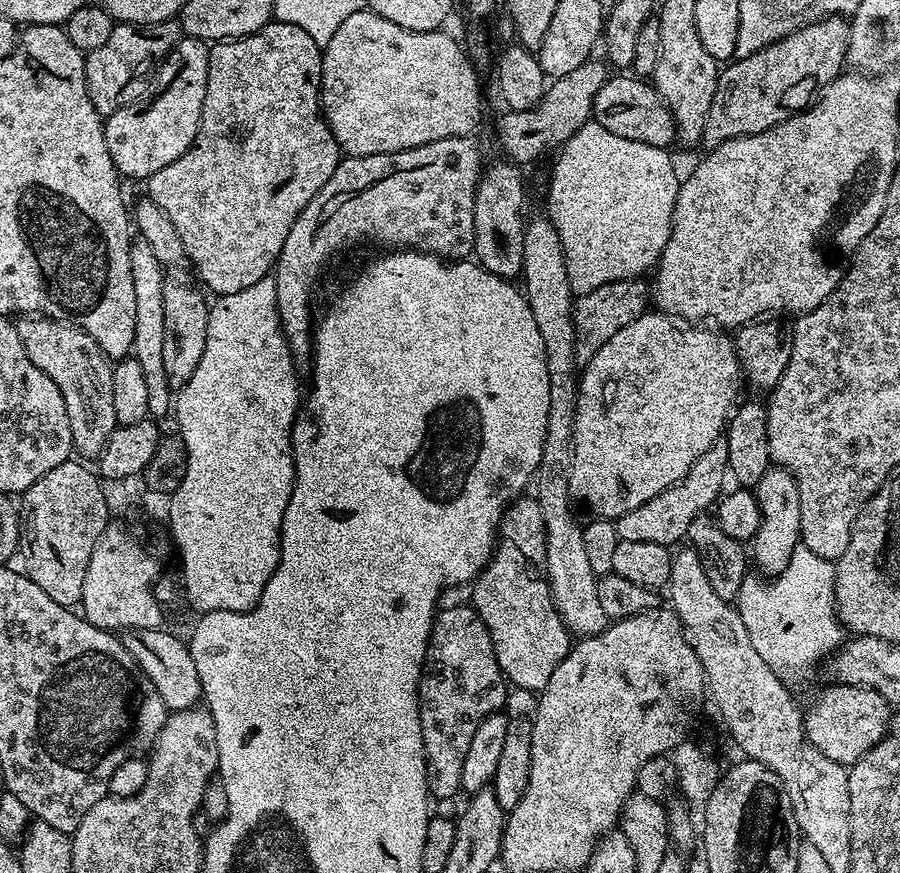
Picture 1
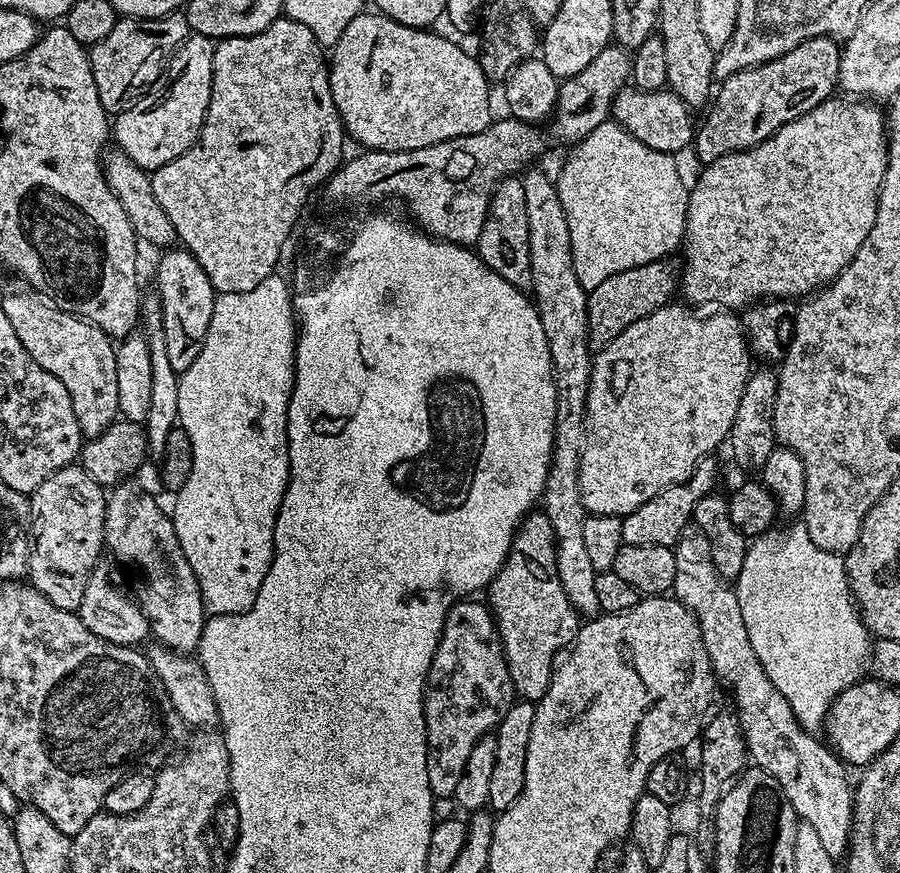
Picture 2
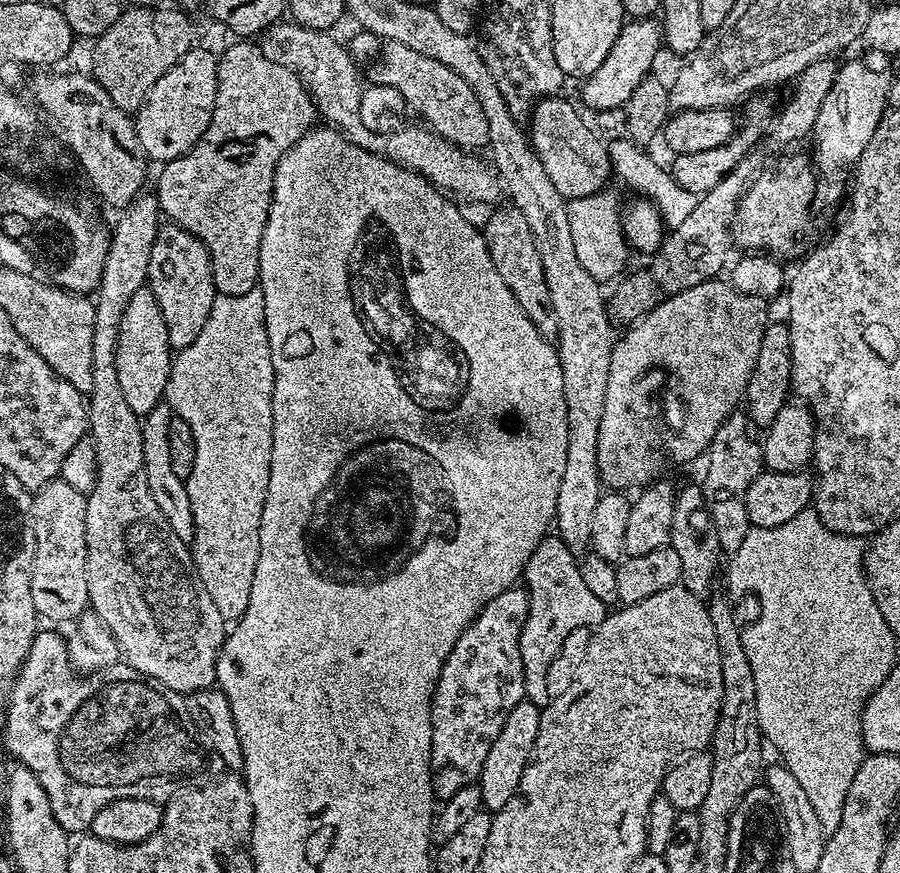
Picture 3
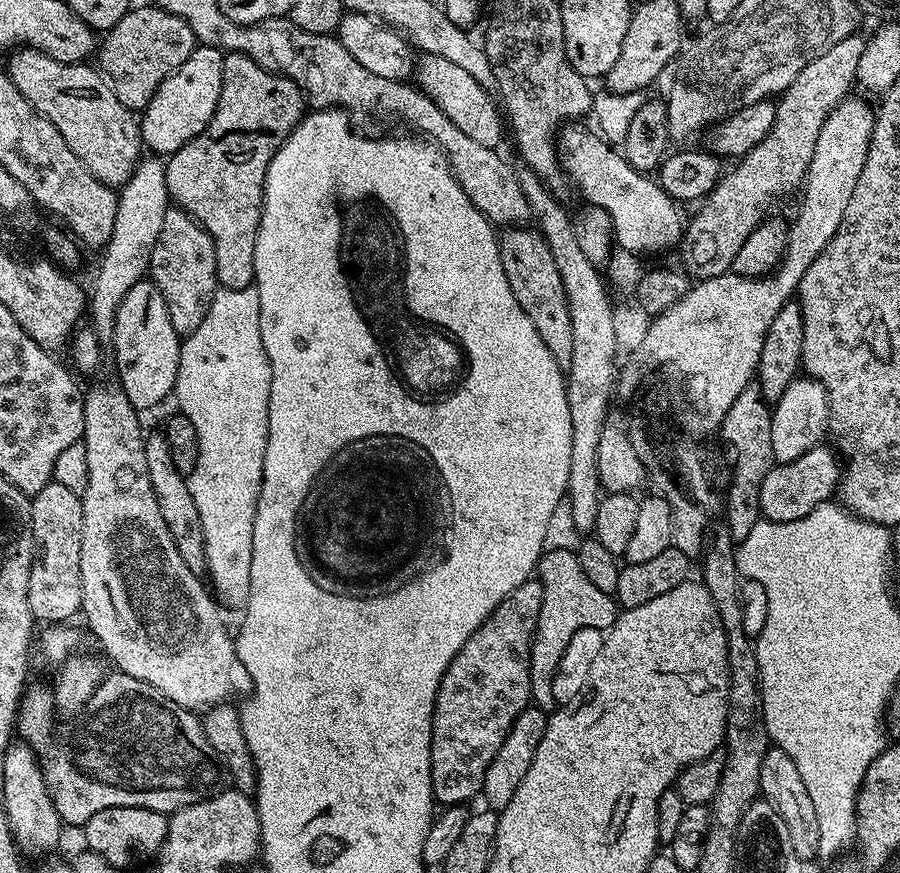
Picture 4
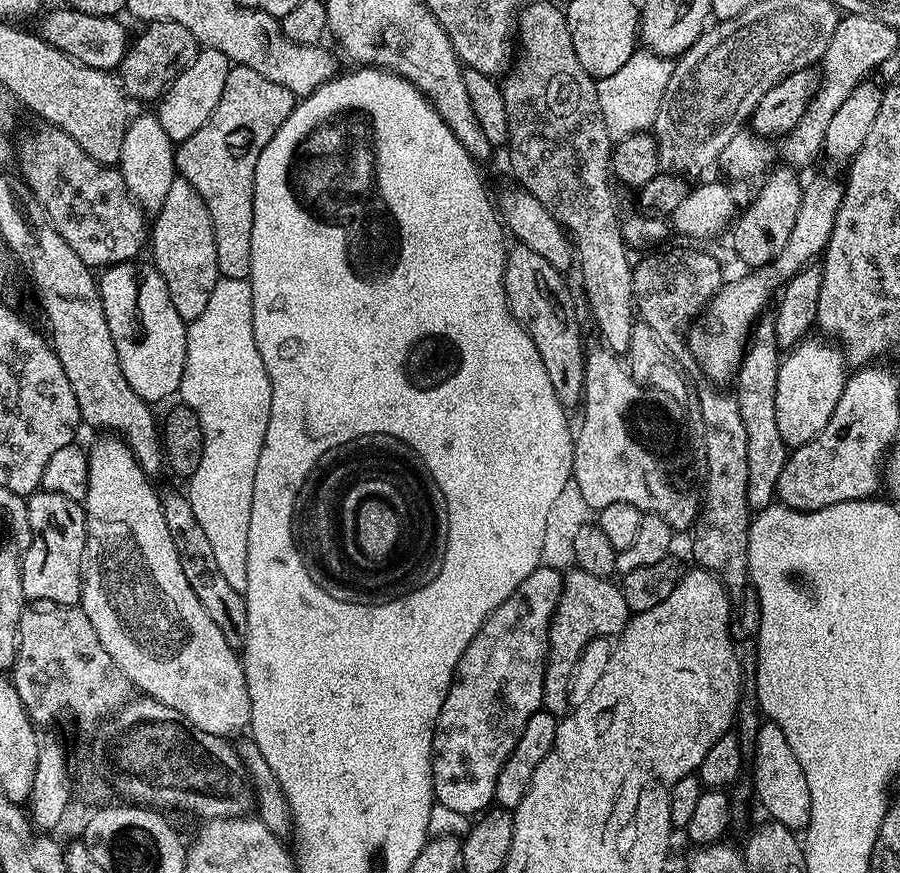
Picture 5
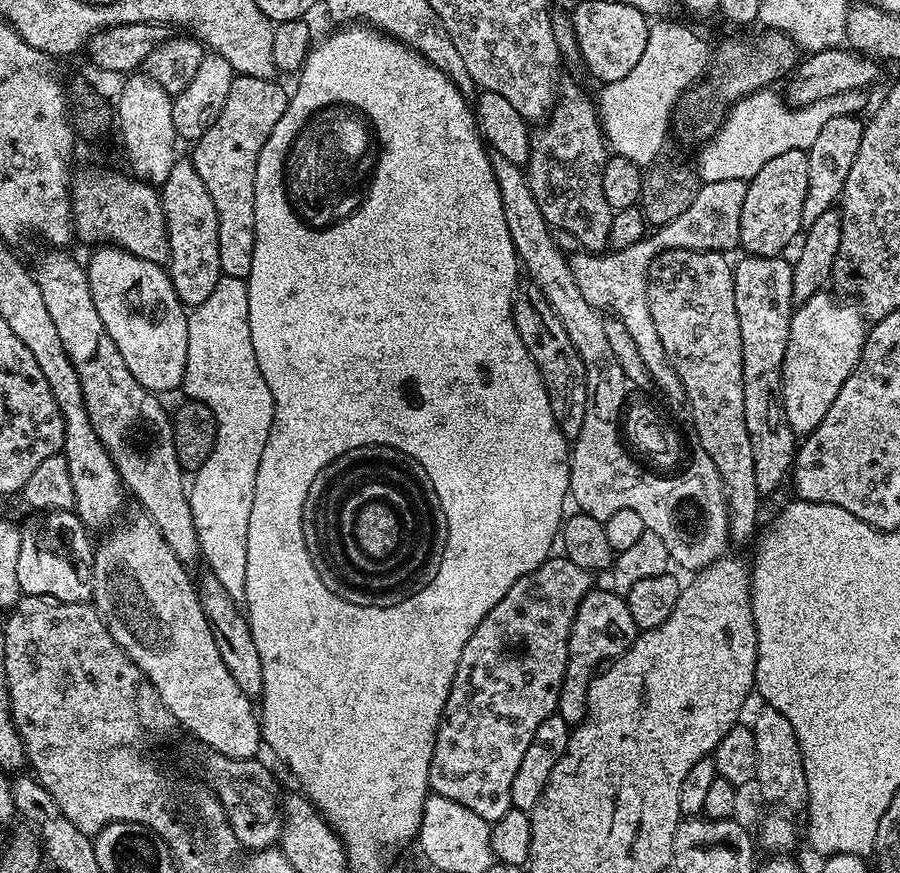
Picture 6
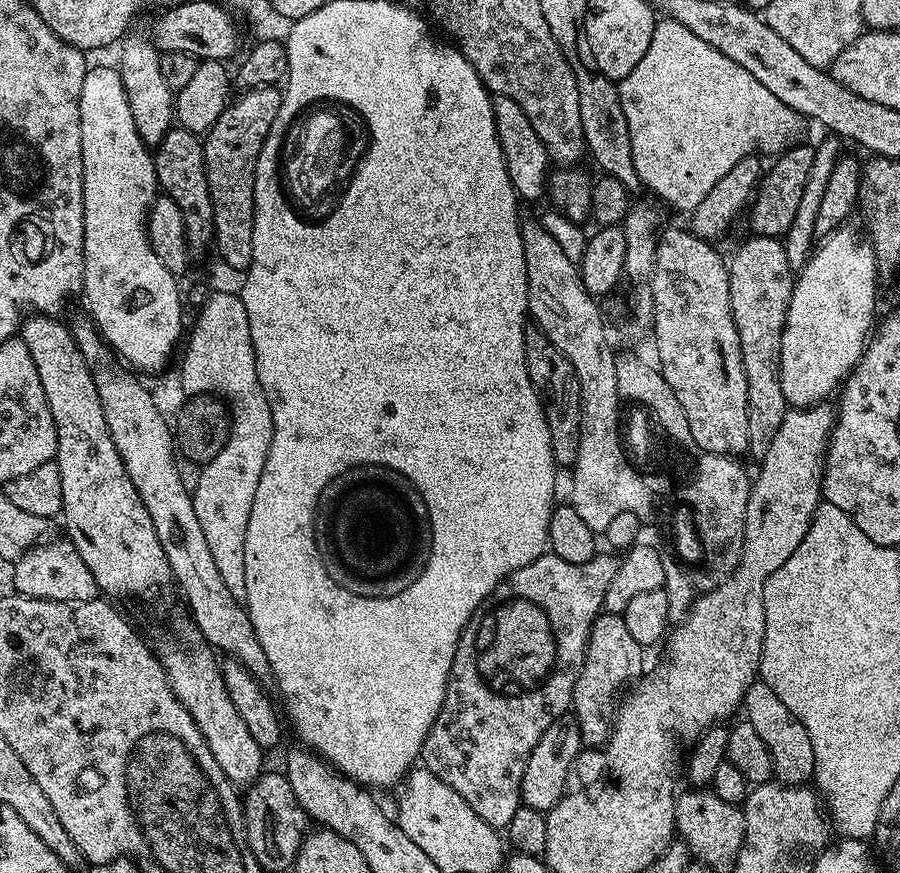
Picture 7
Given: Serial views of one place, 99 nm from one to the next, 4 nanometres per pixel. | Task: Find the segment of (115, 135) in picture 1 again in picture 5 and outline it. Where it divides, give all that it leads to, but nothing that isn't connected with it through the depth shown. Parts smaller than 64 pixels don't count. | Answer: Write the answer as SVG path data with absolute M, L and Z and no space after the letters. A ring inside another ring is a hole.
M201 47L190 66L186 66L186 70L182 70L182 74L178 74L178 78L164 91L158 101L160 109L155 109L154 115L171 140L179 142L202 130L206 118L214 114L214 106L218 106L218 98L222 98L229 67L230 61L222 50Z

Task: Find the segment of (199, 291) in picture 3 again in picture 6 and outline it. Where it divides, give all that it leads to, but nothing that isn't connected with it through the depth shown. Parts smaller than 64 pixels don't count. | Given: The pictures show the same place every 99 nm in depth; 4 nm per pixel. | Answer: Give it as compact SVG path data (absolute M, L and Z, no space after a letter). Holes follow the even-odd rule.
M178 158L174 166L170 166L170 174L166 182L159 185L158 191L170 238L166 271L174 286L174 294L178 294L185 309L191 310L206 302L222 275L218 250L218 210L214 210L214 198L210 198L210 190L206 190L198 170L194 170L188 158Z

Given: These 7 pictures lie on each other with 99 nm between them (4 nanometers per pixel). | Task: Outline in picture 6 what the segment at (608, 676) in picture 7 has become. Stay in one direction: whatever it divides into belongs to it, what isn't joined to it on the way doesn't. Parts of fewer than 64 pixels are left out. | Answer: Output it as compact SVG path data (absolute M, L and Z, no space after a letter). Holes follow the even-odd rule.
M596 586L586 593L572 623L572 633L568 639L566 674L562 678L562 690L558 694L556 707L556 712L569 726L581 724L588 713L588 687L592 684L592 678L597 675L598 669L623 654L638 635L634 618L630 618L627 599L621 593L604 588Z

